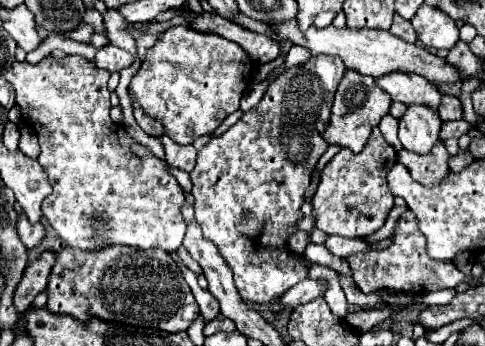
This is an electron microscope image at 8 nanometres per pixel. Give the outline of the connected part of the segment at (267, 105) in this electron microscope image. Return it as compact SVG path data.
M314 56L314 58L310 58L310 60L306 60L306 62L298 64L298 66L292 66L292 68L288 68L288 70L284 70L282 74L278 74L278 76L270 82L268 90L264 92L264 96L262 96L262 100L258 102L256 108L252 108L252 110L248 110L246 114L242 114L242 118L240 118L230 130L226 130L222 136L212 138L212 140L198 152L196 168L194 168L192 174L190 174L190 178L192 178L192 196L194 196L194 200L196 200L196 202L194 202L196 220L198 220L198 224L202 226L204 238L212 240L212 242L218 246L220 254L224 256L224 260L226 260L228 266L232 268L232 272L234 272L234 282L236 282L236 288L238 288L242 300L246 300L246 302L250 302L250 304L254 304L254 306L262 306L262 304L270 304L270 302L278 300L278 298L280 298L288 288L292 288L296 282L308 278L308 266L306 266L306 262L304 262L304 260L298 260L292 252L288 252L286 240L288 240L290 234L296 230L296 228L294 228L296 222L302 218L300 206L304 204L304 192L306 192L306 188L308 188L308 184L310 184L310 174L312 174L312 170L314 170L318 158L320 158L320 156L326 152L326 148L328 148L328 144L326 144L326 140L324 140L324 130L326 130L328 120L330 120L330 106L332 106L332 102L334 102L334 92L336 92L336 88L338 88L338 84L340 84L344 72L346 72L344 62L342 62L340 58L332 58L332 56Z

